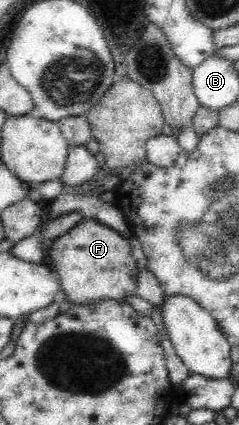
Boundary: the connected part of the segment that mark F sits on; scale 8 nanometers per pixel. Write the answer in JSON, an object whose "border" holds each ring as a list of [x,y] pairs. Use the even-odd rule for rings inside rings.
{"border":[[[87,218],[52,241],[49,262],[60,278],[60,289],[73,305],[115,300],[127,302],[127,294],[137,292],[139,270],[129,239],[109,226]]]}

